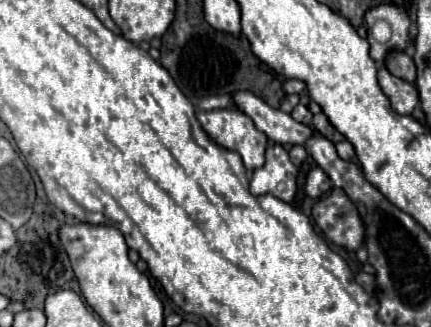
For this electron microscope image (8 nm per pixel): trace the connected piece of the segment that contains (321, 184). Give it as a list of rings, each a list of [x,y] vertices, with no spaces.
[[[315,167],[315,169],[309,171],[307,183],[305,183],[305,193],[307,193],[309,197],[317,199],[317,197],[321,197],[323,193],[327,193],[331,187],[333,187],[333,185],[331,185],[331,179],[325,175],[323,169]]]

